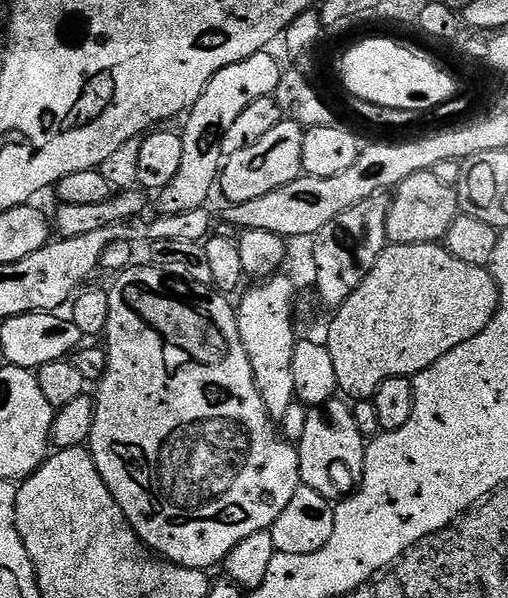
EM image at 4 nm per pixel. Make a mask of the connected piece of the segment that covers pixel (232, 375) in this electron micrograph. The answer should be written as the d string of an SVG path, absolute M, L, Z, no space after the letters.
M134 264L128 270L120 271L114 278L117 279L114 280L113 286L108 287L111 316L107 320L103 335L103 342L107 347L105 374L95 386L95 424L91 428L87 448L93 454L95 468L99 468L99 476L103 476L119 508L123 508L127 520L133 525L133 531L154 554L174 562L177 566L186 566L192 570L208 571L209 566L220 567L241 541L257 532L270 529L279 512L283 512L283 508L291 504L291 496L295 496L297 489L303 485L297 446L284 442L277 435L278 423L274 422L267 412L263 396L259 396L259 388L255 388L251 360L247 360L247 348L243 348L243 340L239 340L234 303L229 303L225 299L228 297L222 291L212 285L204 286L178 278L152 264Z

